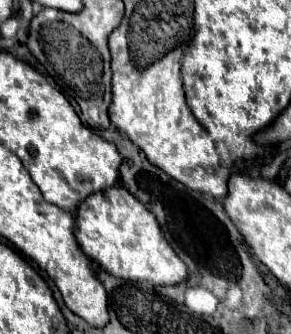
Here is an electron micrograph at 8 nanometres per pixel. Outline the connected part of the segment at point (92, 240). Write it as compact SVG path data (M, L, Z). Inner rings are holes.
M123 185L87 197L75 211L75 219L75 237L83 253L99 263L107 273L119 279L145 281L153 285L179 285L187 279L187 265L163 237L155 215Z

